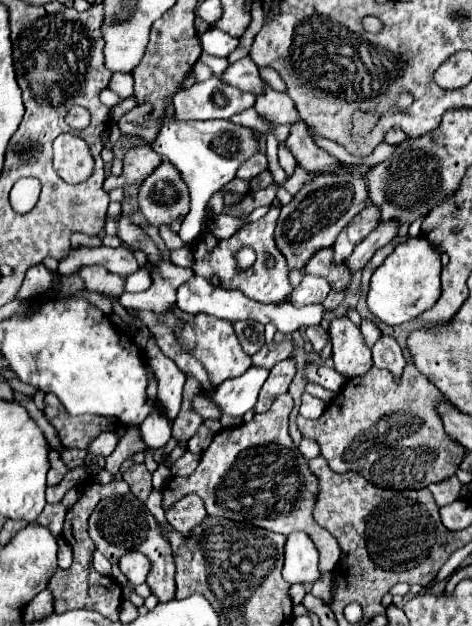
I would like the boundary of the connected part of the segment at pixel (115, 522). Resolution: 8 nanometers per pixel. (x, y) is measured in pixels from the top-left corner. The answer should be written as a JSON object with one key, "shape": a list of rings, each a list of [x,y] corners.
{"shape":[[[125,494],[101,500],[89,518],[89,536],[95,542],[95,548],[113,564],[113,578],[117,578],[117,556],[125,554],[125,550],[137,550],[151,560],[151,570],[147,576],[151,592],[159,598],[159,602],[175,598],[175,562],[171,544],[165,540],[153,514],[141,500],[137,500],[137,496]]]}

